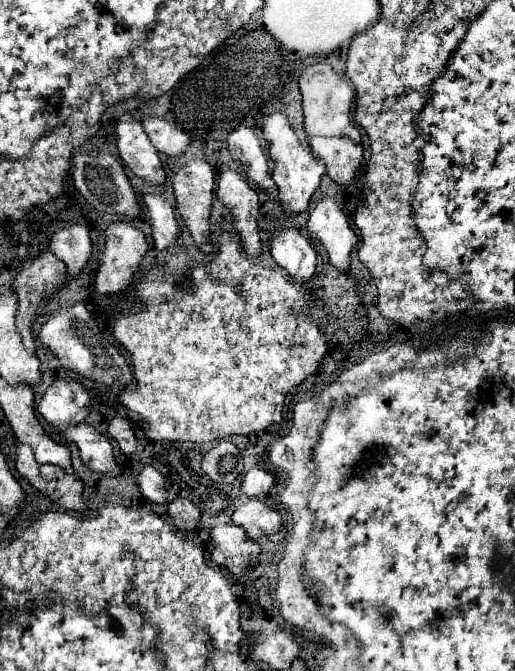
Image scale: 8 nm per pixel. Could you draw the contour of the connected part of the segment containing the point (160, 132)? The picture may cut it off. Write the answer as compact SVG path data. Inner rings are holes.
M145 118L143 128L145 128L151 144L167 156L181 158L187 154L187 150L191 146L189 136L183 130L179 130L175 124L169 124L163 118Z

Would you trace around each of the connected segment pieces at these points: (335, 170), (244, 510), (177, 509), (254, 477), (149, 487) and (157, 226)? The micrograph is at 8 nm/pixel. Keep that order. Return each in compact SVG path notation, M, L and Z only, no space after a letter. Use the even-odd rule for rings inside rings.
M313 136L309 138L313 154L317 154L325 166L329 178L341 186L347 188L353 184L357 170L363 164L363 148L355 146L355 142L349 136Z
M253 498L241 504L233 512L233 522L245 530L251 540L257 540L265 534L275 534L281 528L281 514L269 508L265 502Z
M177 498L171 504L167 504L167 512L181 532L195 532L201 524L199 508L185 498Z
M251 468L241 482L241 490L247 496L261 496L267 494L275 486L275 476L263 468Z
M143 466L139 474L139 488L141 494L155 504L165 504L167 502L167 490L165 490L165 480L163 476L153 468L153 466Z
M155 192L155 194L145 194L145 208L147 208L147 216L149 222L153 226L153 240L155 240L155 248L157 250L167 250L171 246L177 244L181 230L177 226L173 208L165 202L165 198Z

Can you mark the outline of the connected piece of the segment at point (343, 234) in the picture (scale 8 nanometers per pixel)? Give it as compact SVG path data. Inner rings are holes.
M325 196L309 216L307 230L325 246L329 252L329 262L341 272L349 272L349 254L357 246L359 238L349 228L345 214L339 204Z

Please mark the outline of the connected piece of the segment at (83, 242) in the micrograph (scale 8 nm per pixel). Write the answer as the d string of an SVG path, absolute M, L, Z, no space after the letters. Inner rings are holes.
M73 224L61 232L55 232L49 250L67 264L69 276L77 276L91 258L93 246L89 240L89 230L81 224Z

